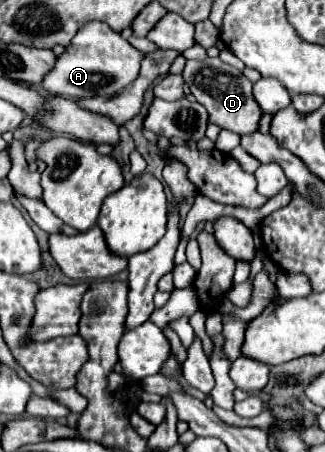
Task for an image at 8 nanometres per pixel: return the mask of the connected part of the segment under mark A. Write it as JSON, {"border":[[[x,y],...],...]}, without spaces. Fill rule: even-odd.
{"border":[[[89,21],[79,27],[77,35],[73,37],[71,45],[61,53],[53,65],[53,69],[43,77],[41,87],[57,97],[71,97],[83,99],[93,95],[111,97],[119,93],[127,83],[131,83],[139,75],[139,63],[143,53],[131,47],[119,33],[111,31],[107,23]]]}

